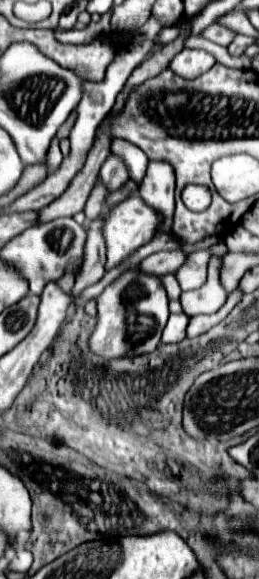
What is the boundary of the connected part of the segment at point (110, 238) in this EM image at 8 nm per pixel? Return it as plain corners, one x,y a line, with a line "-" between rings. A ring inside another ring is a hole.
136,194
114,206
104,224
104,238
108,248
106,270
118,266
134,250
144,246
156,234
160,216

